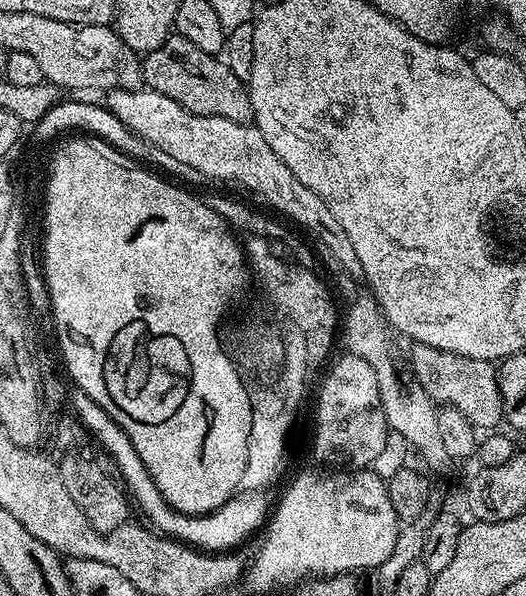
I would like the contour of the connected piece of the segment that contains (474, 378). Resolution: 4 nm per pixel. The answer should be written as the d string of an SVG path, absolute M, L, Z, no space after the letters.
M415 343L411 347L412 350L412 374L416 377L415 385L426 392L426 396L440 406L452 406L458 412L462 412L462 416L466 416L466 420L470 420L472 425L480 432L492 432L497 429L496 425L504 422L504 413L502 412L502 394L498 392L498 376L496 375L497 367L486 360L474 360L470 356L458 356L454 352L446 352L442 348L430 348L430 344Z

